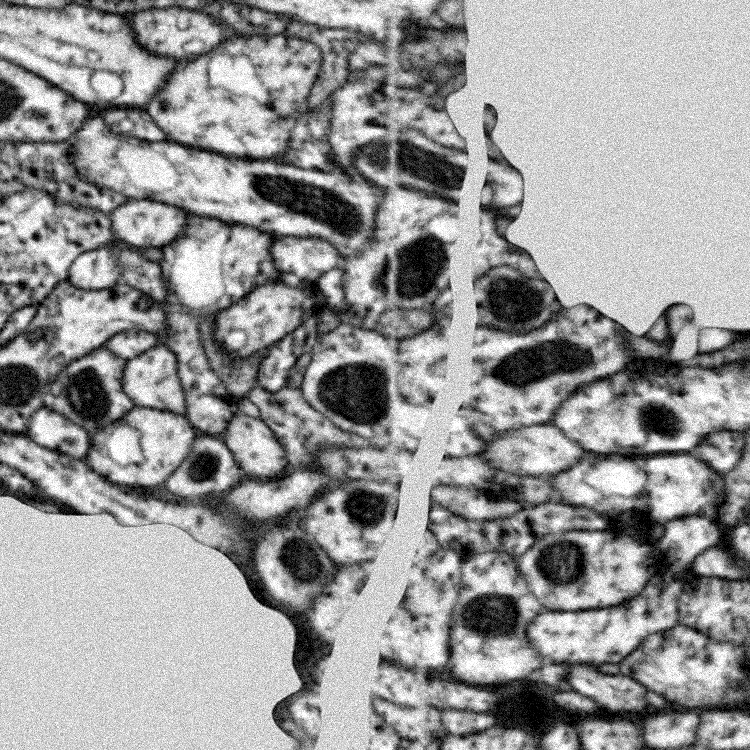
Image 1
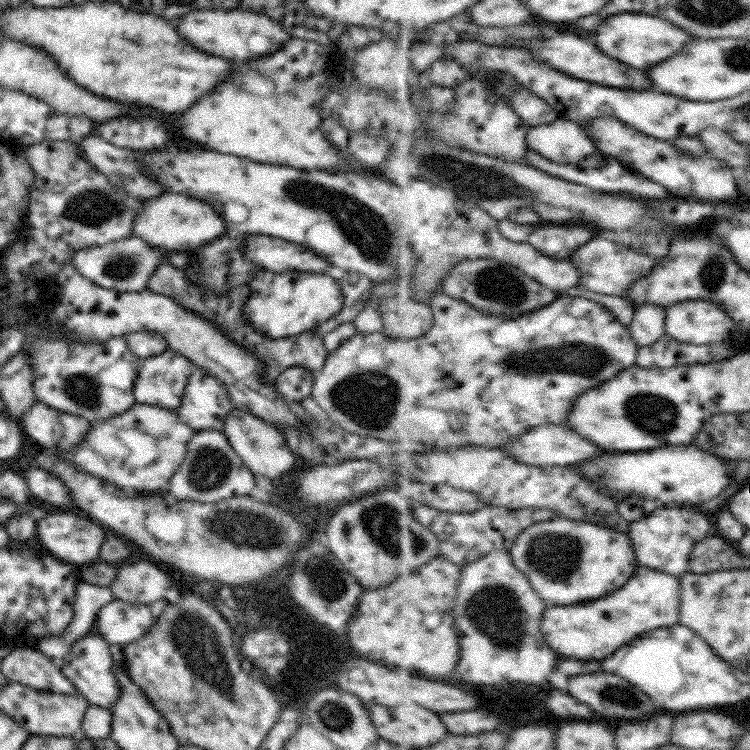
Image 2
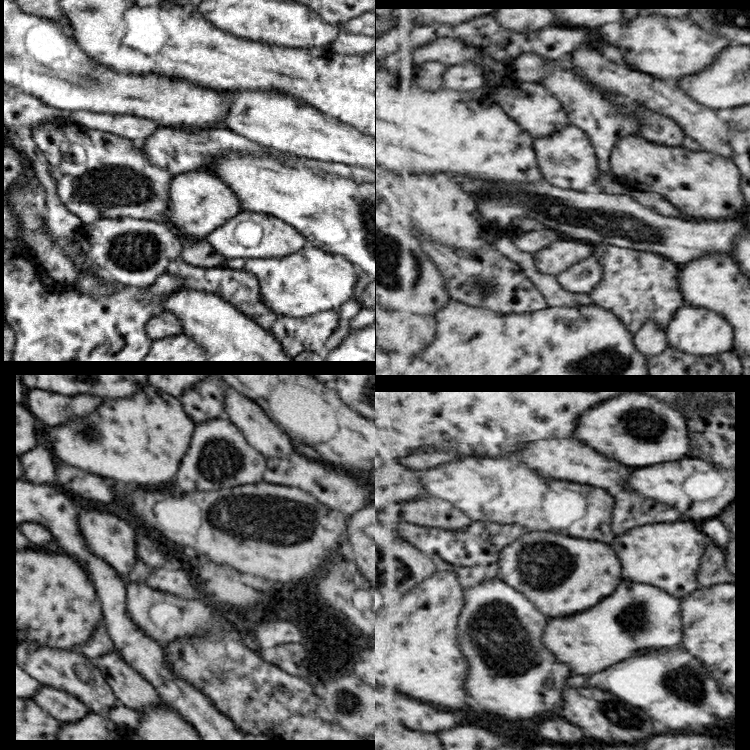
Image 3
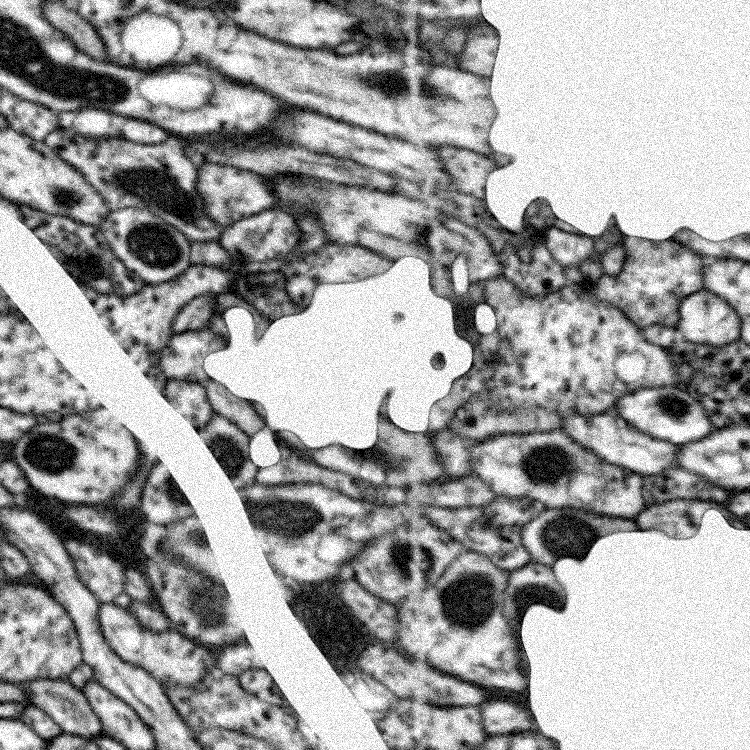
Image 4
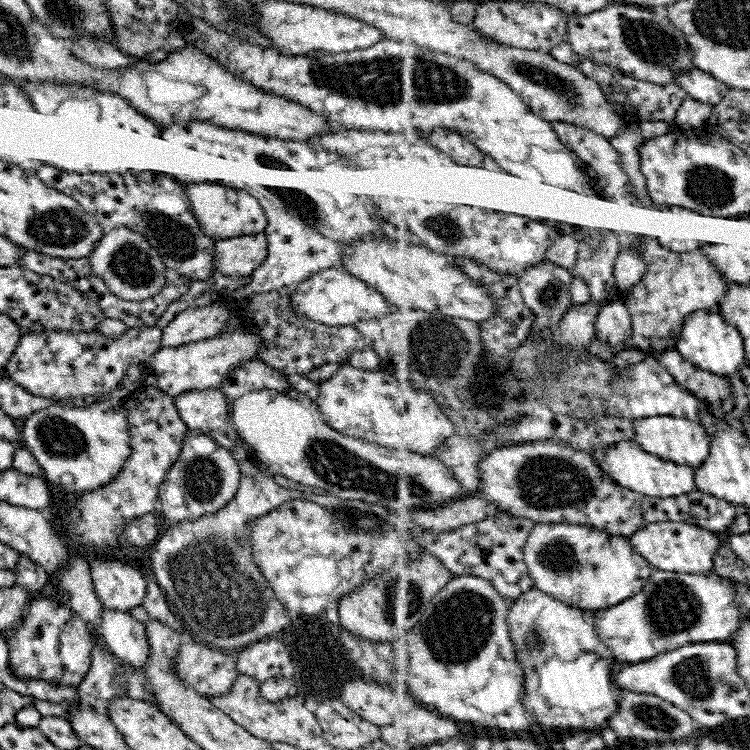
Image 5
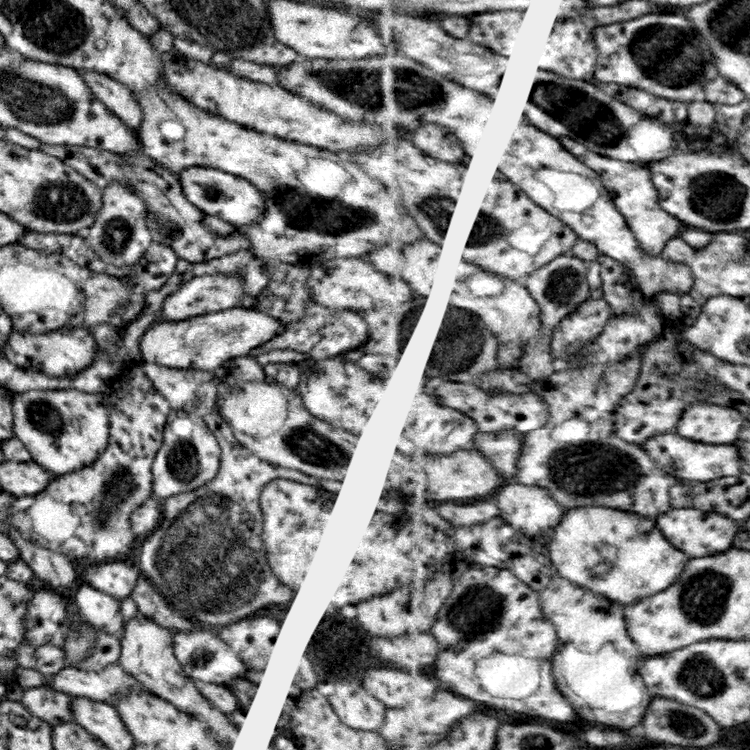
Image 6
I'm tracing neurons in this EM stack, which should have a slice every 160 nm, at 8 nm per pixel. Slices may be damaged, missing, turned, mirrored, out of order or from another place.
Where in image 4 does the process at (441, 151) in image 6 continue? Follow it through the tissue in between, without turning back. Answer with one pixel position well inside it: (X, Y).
(478, 175)

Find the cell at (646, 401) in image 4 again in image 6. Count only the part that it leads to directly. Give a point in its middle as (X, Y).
(717, 425)

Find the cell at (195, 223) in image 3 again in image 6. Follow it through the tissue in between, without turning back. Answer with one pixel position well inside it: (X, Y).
(214, 194)

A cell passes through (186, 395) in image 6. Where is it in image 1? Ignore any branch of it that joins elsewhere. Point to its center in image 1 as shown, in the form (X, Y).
(253, 443)

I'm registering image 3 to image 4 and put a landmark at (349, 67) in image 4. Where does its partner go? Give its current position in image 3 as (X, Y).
(341, 62)

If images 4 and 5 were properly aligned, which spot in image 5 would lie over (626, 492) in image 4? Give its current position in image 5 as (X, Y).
(617, 515)

